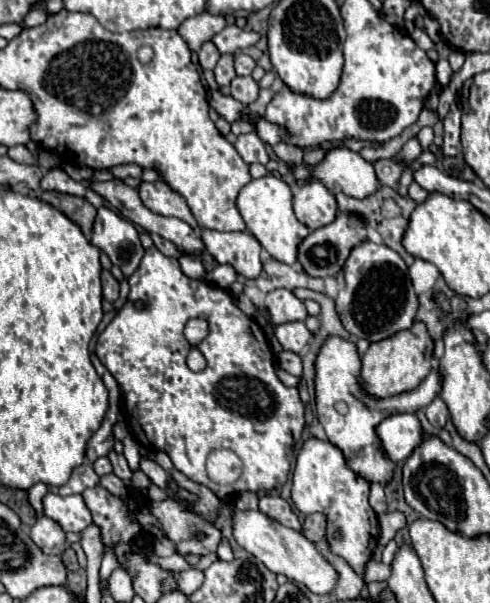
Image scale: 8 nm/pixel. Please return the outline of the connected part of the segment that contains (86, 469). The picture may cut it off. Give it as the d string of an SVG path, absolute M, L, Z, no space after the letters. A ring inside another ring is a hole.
M89 463L79 465L77 469L73 469L71 479L65 487L59 489L61 495L71 495L71 493L83 493L87 487L95 487L99 483L99 475L93 471L93 467Z

